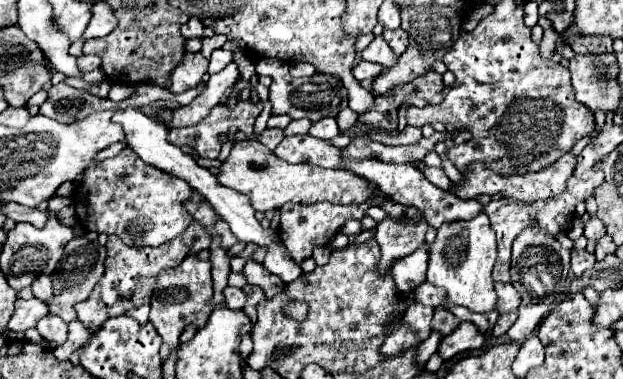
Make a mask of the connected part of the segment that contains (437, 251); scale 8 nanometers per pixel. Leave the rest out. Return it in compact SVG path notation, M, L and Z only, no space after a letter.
M486 213L472 221L454 221L438 229L436 241L430 245L428 283L446 289L448 299L456 305L468 307L474 313L494 311L496 293L492 281L492 267L496 261L496 235L492 233Z

